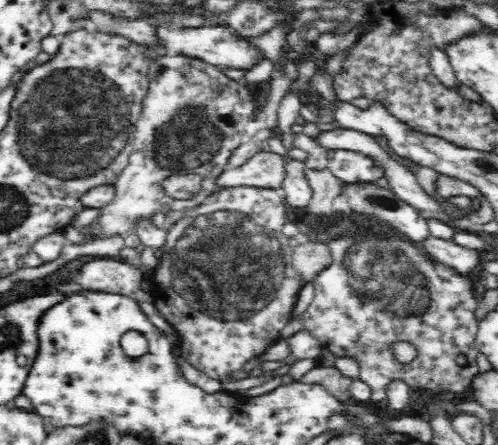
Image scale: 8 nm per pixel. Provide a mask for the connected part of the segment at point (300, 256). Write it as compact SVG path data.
M302 240L294 247L294 254L291 256L294 263L294 270L304 282L312 281L333 261L332 251L329 243L313 242Z

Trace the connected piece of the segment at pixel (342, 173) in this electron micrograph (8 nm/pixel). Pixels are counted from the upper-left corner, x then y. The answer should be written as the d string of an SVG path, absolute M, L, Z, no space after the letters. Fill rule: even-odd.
M330 148L327 157L327 168L342 181L377 181L385 176L382 168L362 153L342 148Z

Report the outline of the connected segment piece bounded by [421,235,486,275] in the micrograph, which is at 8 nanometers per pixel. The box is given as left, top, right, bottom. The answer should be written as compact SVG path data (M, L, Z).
M432 235L426 236L422 240L422 248L435 260L448 265L462 275L472 275L476 266L481 266L482 259L477 248L466 248L456 244L454 241L442 240Z

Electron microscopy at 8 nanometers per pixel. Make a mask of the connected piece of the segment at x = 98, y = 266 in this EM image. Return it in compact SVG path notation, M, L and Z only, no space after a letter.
M106 256L105 258L92 258L90 262L85 263L81 268L81 273L73 278L75 282L80 284L84 290L101 290L102 292L113 292L114 294L123 294L136 300L140 305L140 309L148 320L161 330L167 337L172 335L174 328L164 317L160 311L154 306L154 298L150 292L144 292L140 289L140 280L145 275L140 273L138 269L134 269L131 262L124 260L116 260L114 256Z

